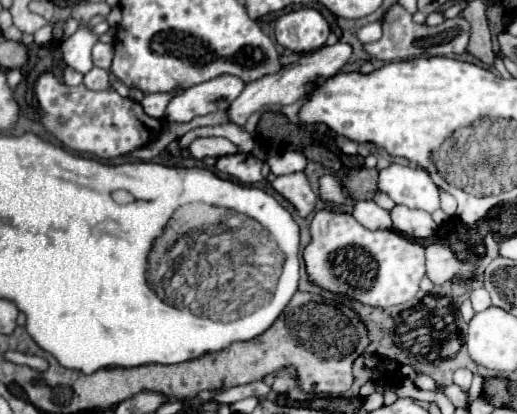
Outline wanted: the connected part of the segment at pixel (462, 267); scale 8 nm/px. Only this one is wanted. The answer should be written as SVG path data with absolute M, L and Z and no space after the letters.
M430 244L426 246L426 276L434 286L440 286L456 276L472 278L474 264L456 260L452 250L444 244Z

